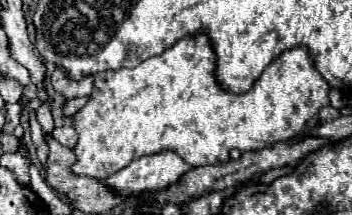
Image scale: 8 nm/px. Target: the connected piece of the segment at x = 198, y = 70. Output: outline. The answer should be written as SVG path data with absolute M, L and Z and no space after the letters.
M199 32L195 36L185 36L177 40L163 54L147 58L135 68L99 72L95 76L91 100L73 116L73 128L79 134L79 142L73 148L77 162L71 170L75 174L85 174L91 178L107 178L109 174L125 168L131 160L163 150L177 152L191 166L227 162L233 148L239 152L263 150L273 142L289 140L301 134L309 120L317 116L319 108L329 104L329 84L317 72L313 58L309 56L309 50L305 46L295 46L283 52L263 70L253 88L243 94L223 90L215 78L215 70L217 56L211 40L205 32Z

